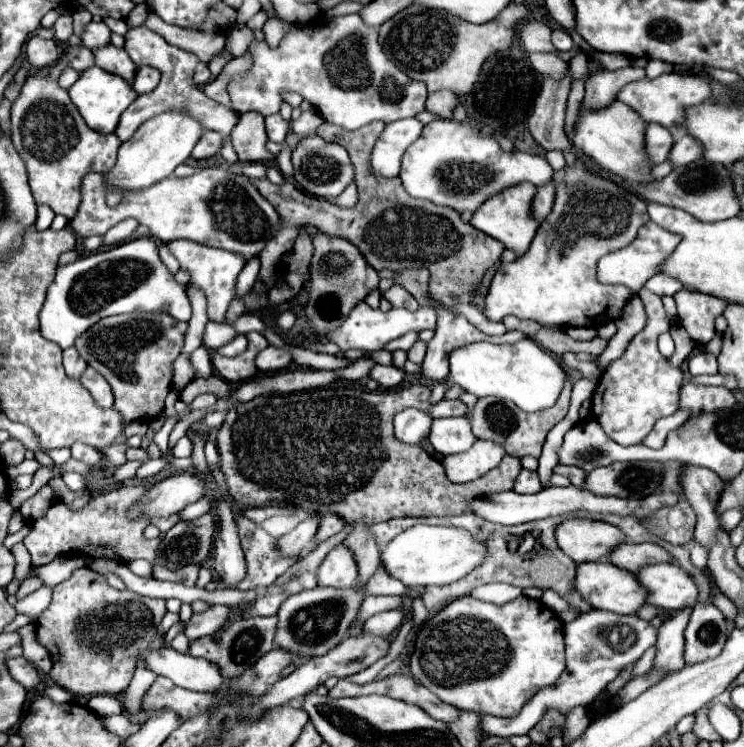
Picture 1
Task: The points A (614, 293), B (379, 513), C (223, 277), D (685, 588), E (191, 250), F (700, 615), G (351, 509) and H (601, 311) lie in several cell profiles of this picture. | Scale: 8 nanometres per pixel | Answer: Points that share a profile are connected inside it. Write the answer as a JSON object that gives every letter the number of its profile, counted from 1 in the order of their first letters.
{"A":1,"B":2,"C":3,"D":4,"E":3,"F":5,"G":2,"H":1}

